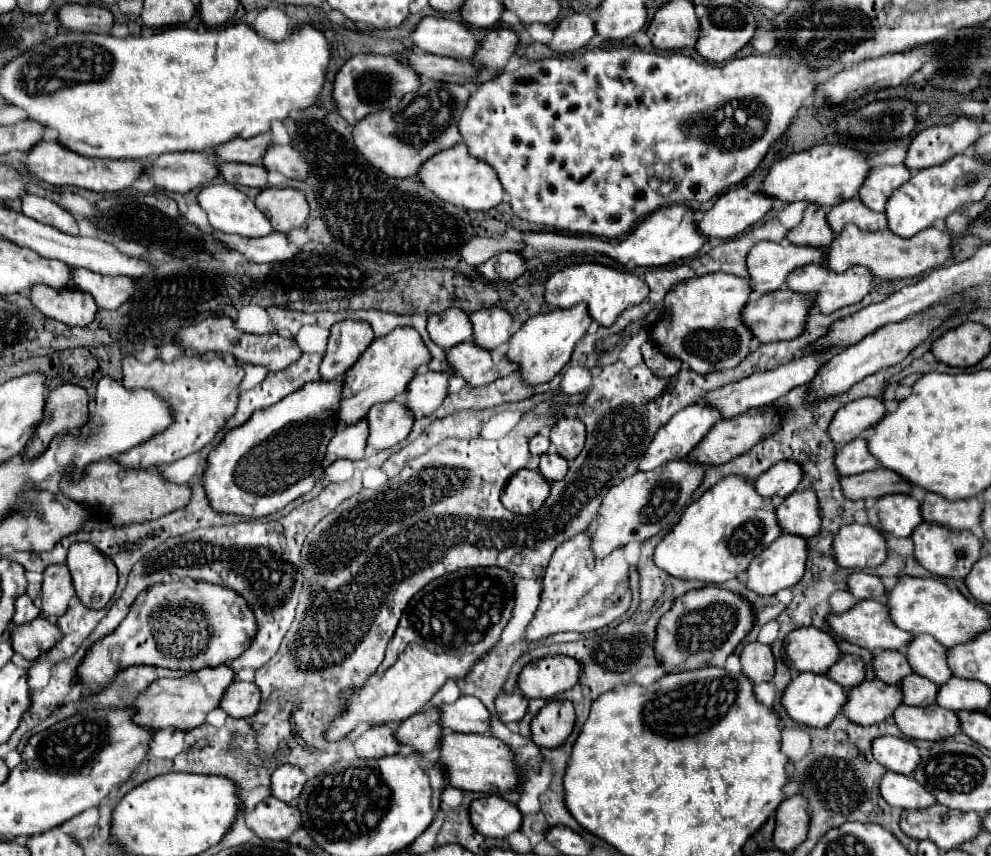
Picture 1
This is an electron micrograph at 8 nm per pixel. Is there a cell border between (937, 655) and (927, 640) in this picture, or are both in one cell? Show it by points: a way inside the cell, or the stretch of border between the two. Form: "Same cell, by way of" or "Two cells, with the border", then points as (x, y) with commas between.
Same cell, by way of (939, 652)

